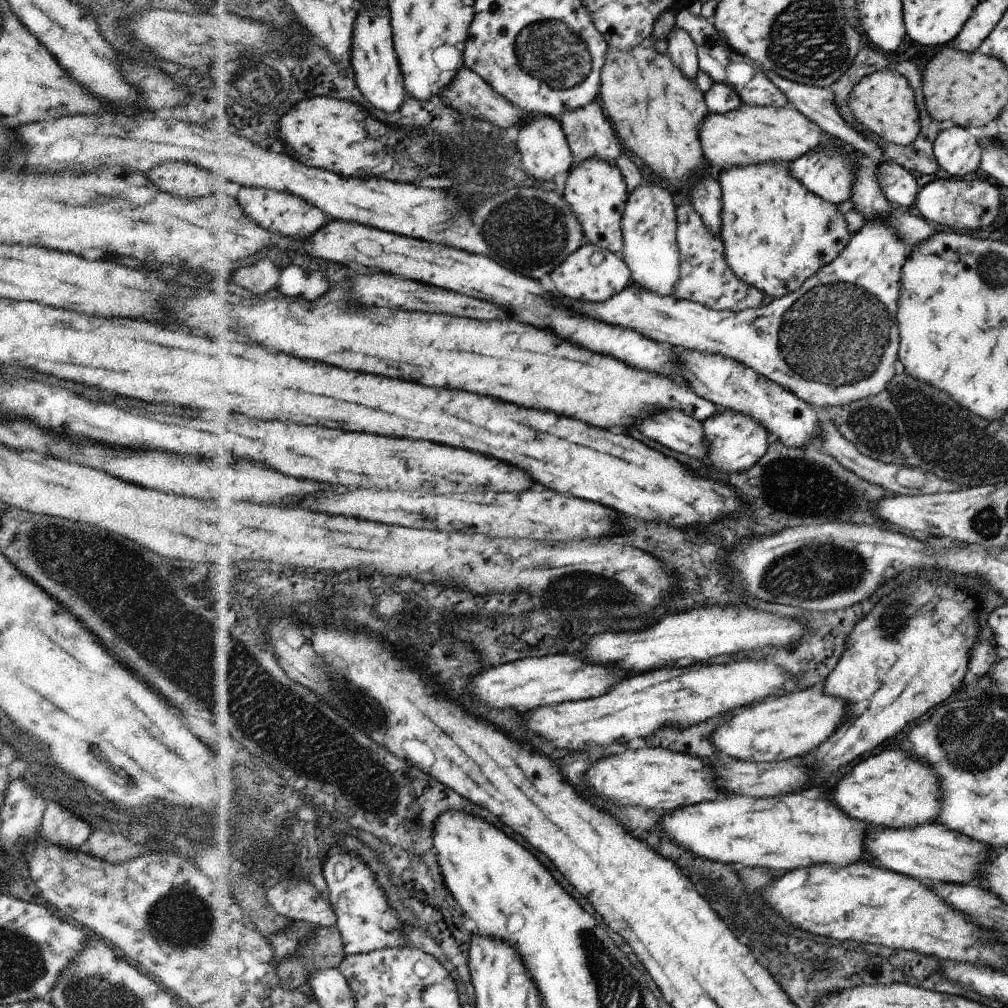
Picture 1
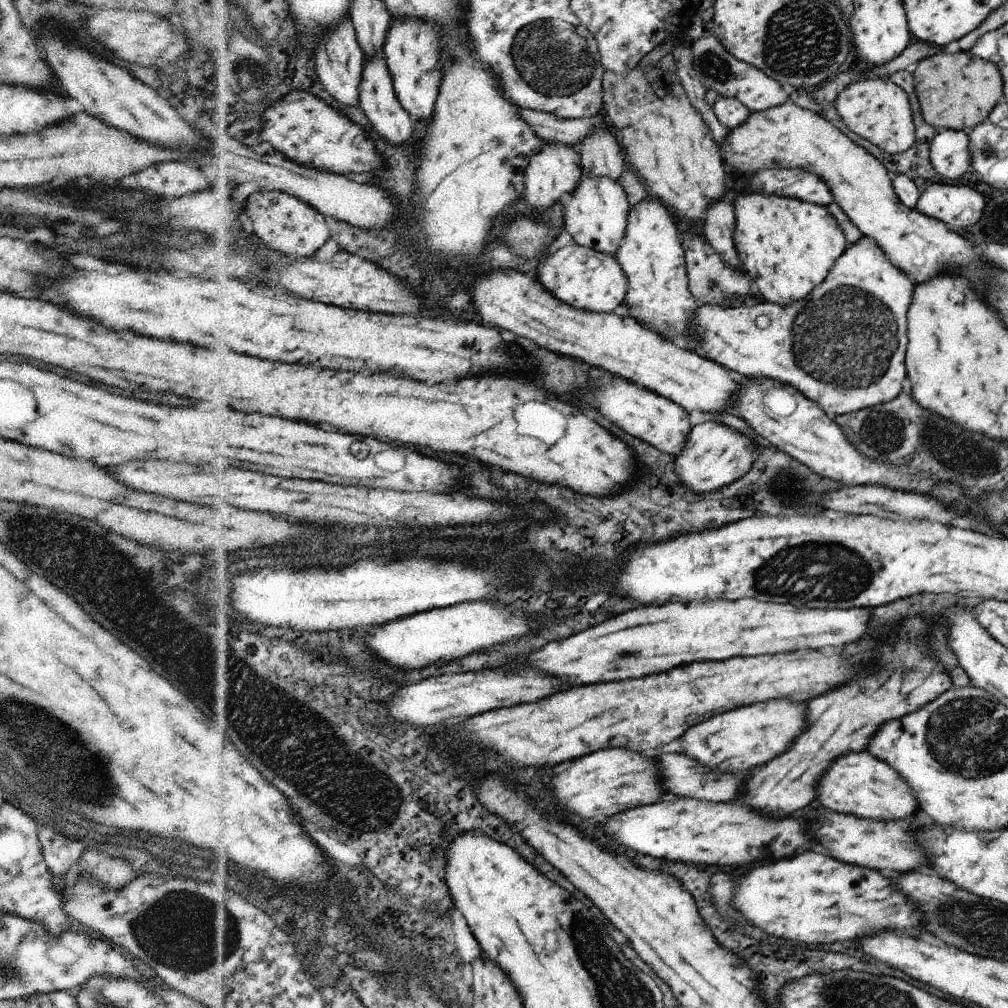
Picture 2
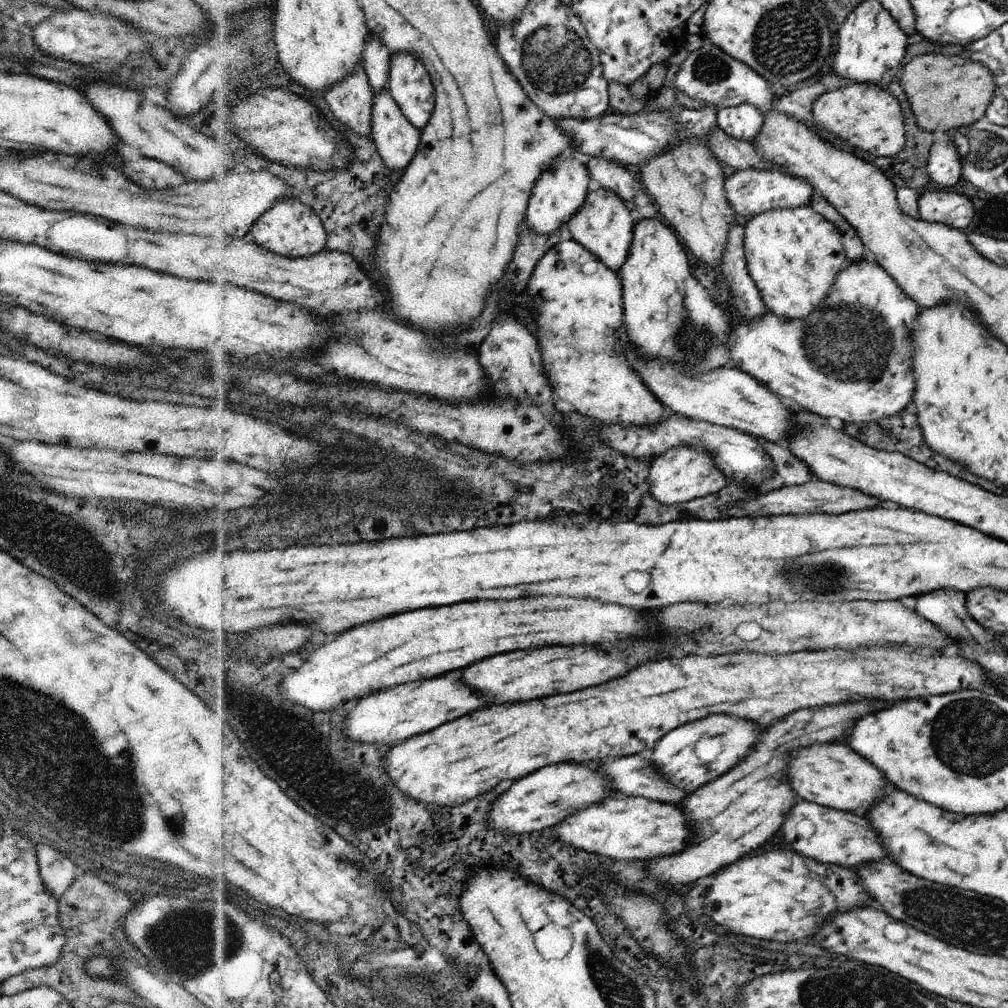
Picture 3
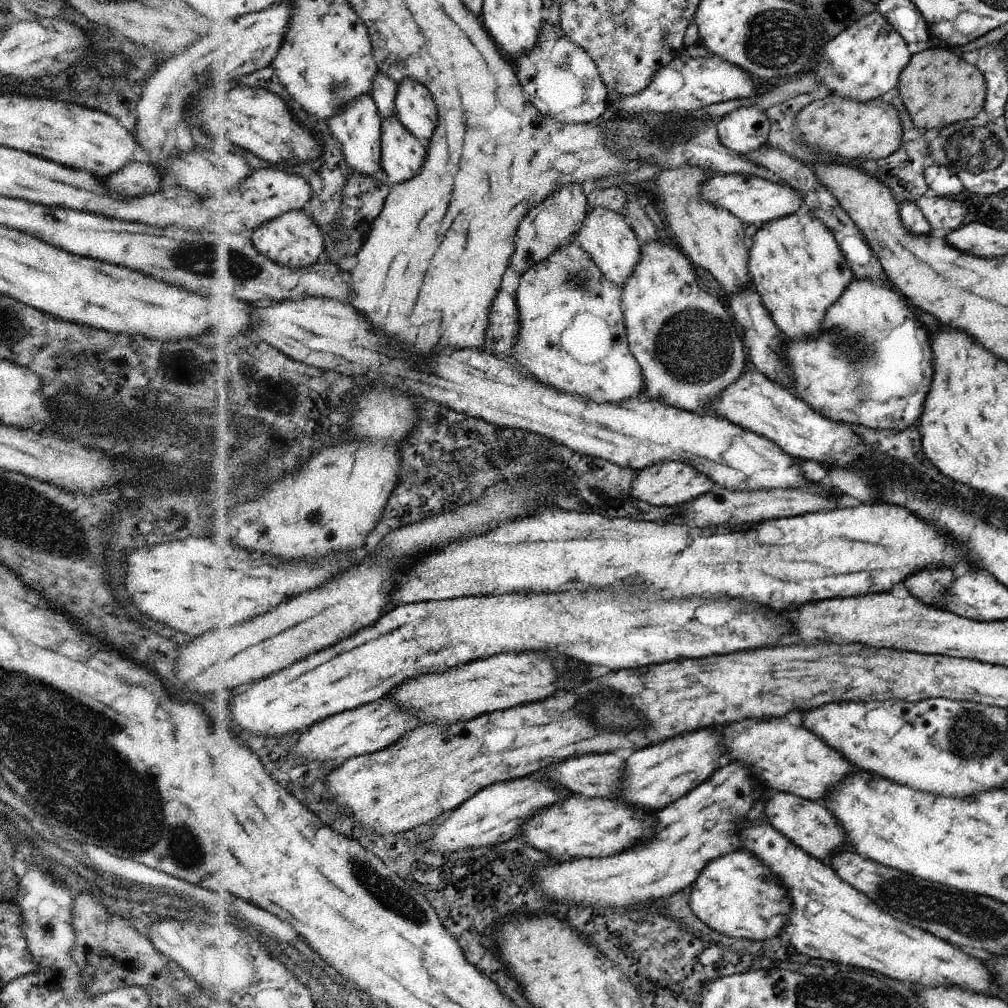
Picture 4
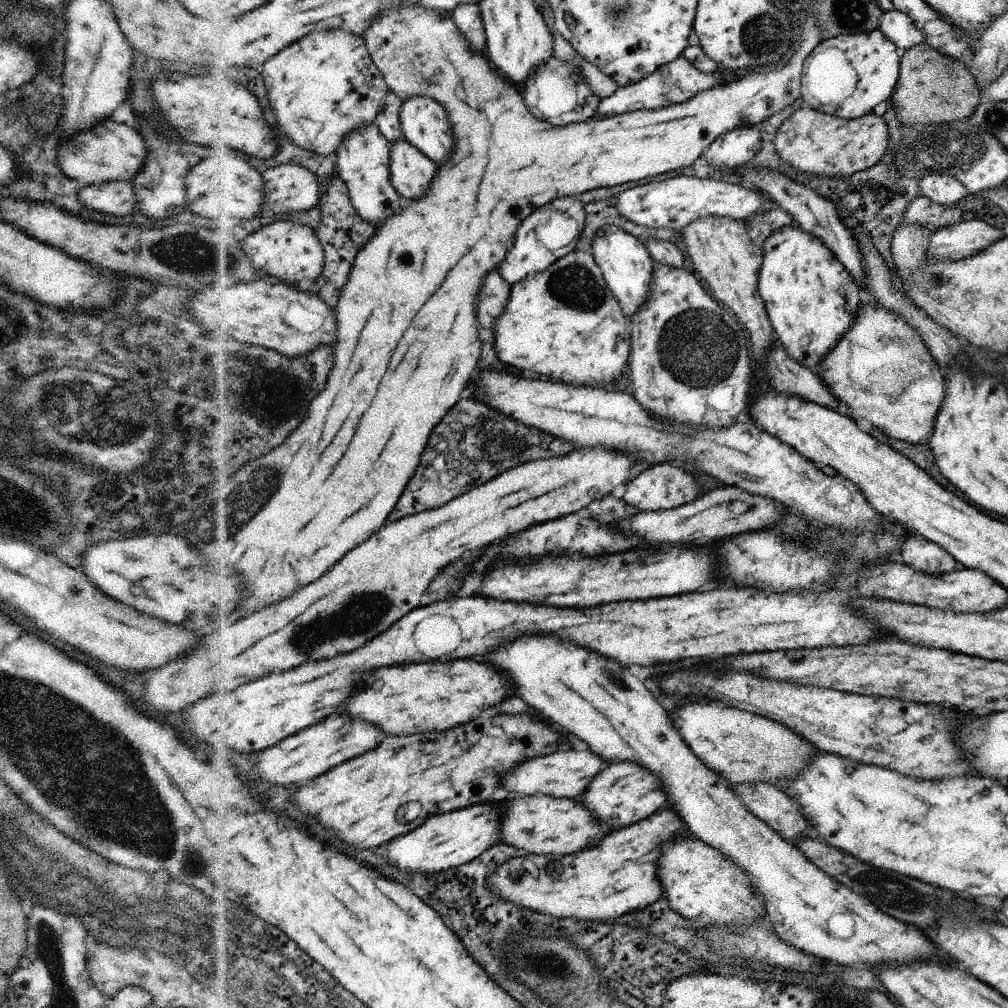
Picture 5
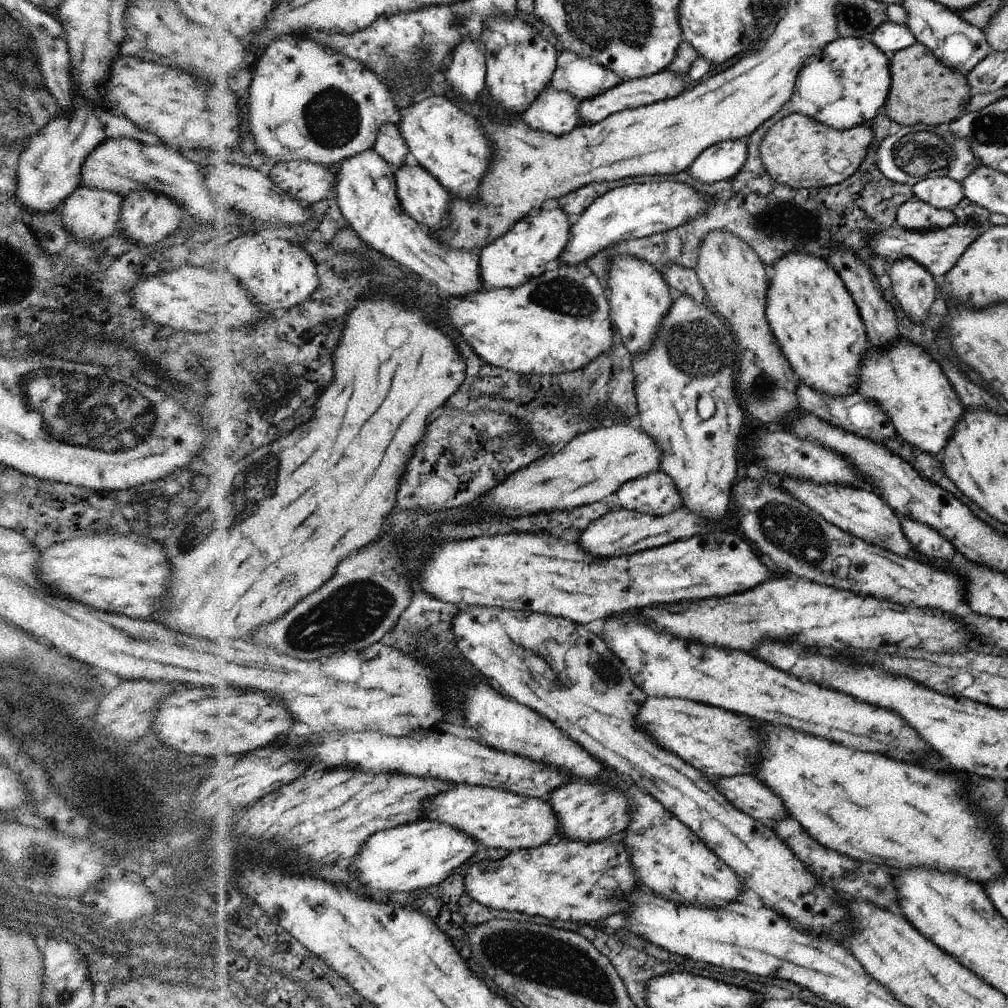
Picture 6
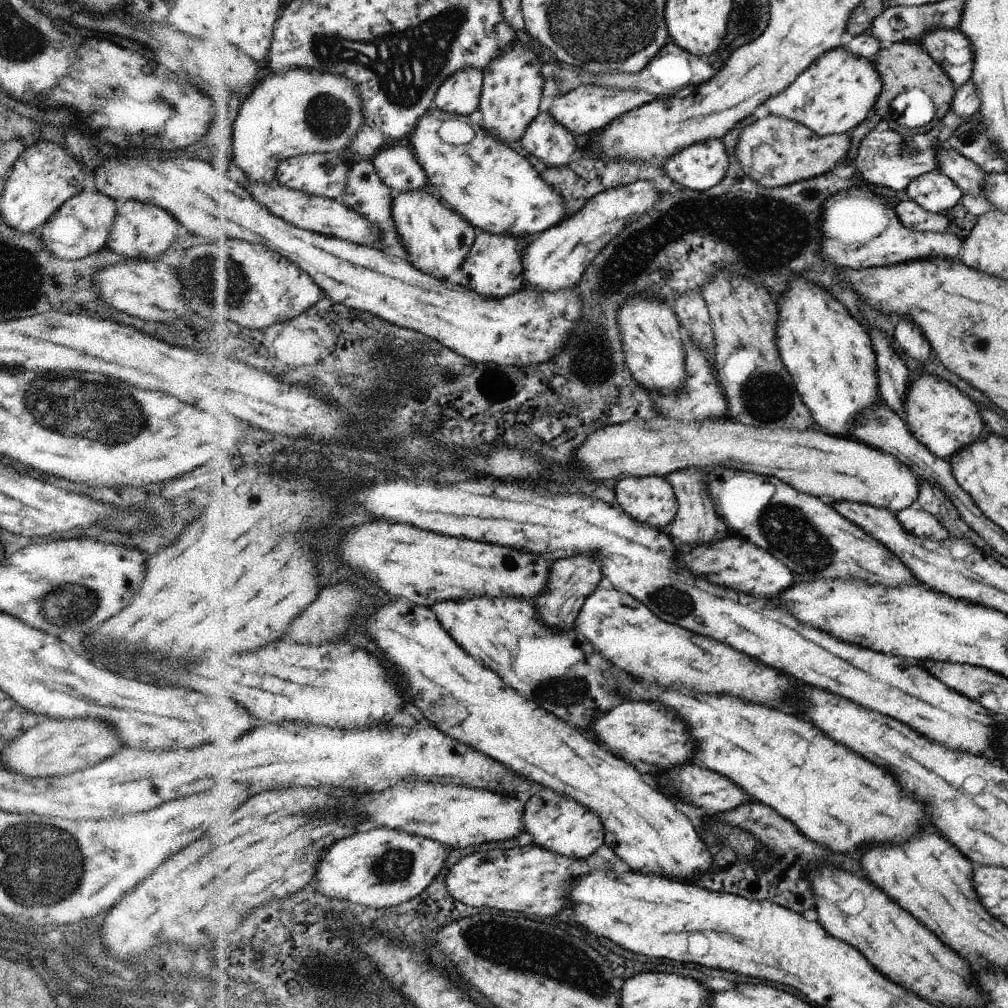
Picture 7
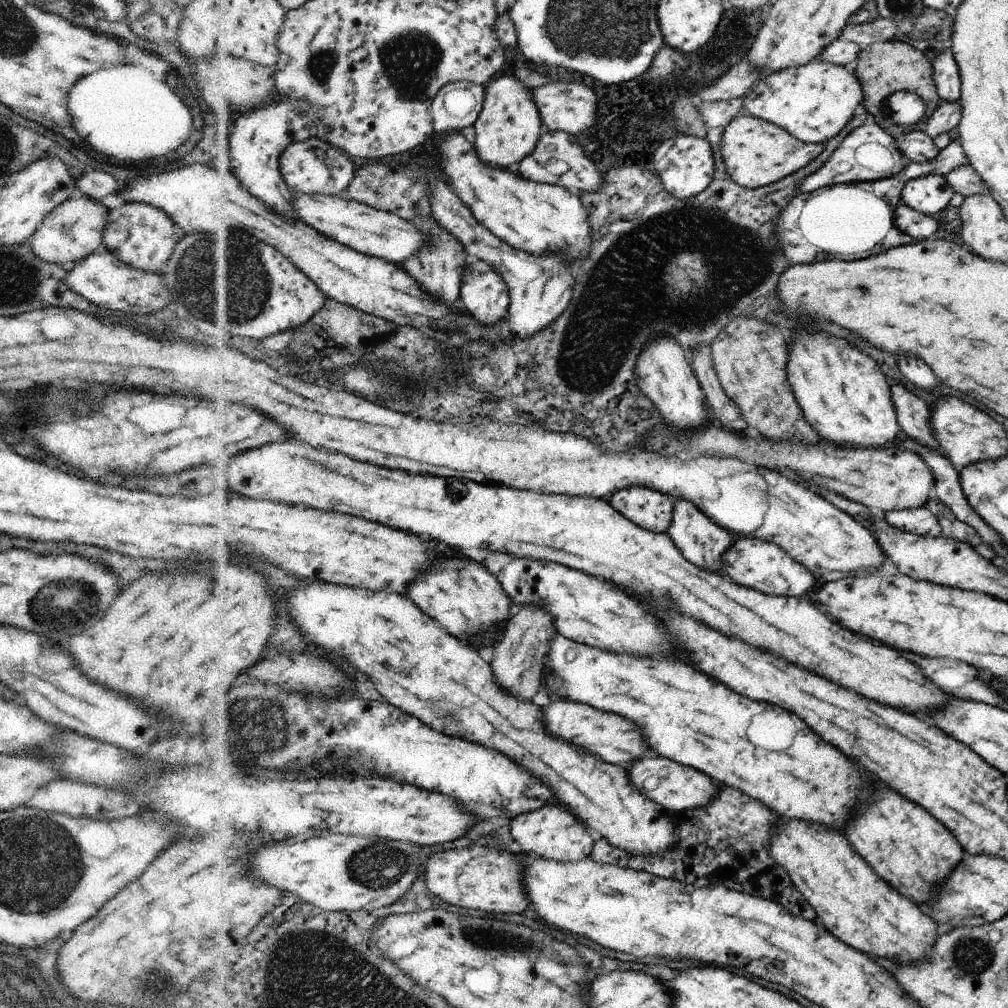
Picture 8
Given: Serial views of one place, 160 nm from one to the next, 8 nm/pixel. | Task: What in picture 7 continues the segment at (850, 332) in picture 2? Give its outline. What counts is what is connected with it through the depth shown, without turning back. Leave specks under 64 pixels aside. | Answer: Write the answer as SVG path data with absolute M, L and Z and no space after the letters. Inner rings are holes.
M922 373L908 385L902 416L908 430L938 458L949 459L975 444L986 433L986 424L976 410L976 404L956 386L934 374Z

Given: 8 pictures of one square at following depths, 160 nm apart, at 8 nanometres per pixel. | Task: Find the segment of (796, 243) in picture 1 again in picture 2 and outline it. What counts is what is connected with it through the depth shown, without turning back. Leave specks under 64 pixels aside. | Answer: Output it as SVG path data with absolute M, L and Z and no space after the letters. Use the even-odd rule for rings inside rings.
M746 188L733 202L735 214L732 235L741 270L746 273L753 284L758 298L791 305L810 296L815 286L824 282L838 258L848 250L847 237L838 221L828 212L827 207L779 194L766 194L750 191Z

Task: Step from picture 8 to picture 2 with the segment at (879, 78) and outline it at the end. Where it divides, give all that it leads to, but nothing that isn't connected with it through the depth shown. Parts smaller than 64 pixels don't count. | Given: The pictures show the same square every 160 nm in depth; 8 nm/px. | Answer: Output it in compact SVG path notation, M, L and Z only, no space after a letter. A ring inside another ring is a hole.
M942 50L934 56L921 60L913 73L913 81L924 120L935 129L972 130L981 122L988 120L995 106L1003 98L1003 75L999 67L996 66L996 63L977 57L970 51L961 50L956 53L948 53Z

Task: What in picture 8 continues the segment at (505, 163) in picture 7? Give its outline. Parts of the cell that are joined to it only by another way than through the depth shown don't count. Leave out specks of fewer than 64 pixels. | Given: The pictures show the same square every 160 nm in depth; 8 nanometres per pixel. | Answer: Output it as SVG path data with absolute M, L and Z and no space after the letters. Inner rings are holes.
M452 131L441 135L435 155L445 180L463 198L480 224L518 250L535 255L560 253L570 262L580 262L586 256L590 250L590 212L579 194L570 194L564 187L529 181L516 168L491 167L482 161L474 143L468 142L463 132Z

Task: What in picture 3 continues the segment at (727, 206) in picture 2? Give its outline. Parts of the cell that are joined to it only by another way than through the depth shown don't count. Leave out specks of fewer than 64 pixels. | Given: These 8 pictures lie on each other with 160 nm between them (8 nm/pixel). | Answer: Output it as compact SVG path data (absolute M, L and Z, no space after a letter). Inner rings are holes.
M737 221L731 226L726 252L719 264L735 298L735 308L740 319L755 319L768 312L765 301L750 276L743 249L744 224Z

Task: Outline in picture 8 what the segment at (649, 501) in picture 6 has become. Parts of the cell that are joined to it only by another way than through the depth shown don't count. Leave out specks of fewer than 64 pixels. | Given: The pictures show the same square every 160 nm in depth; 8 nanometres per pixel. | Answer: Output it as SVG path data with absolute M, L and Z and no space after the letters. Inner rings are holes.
M643 486L617 490L609 501L617 511L638 526L655 533L666 533L674 520L674 499Z

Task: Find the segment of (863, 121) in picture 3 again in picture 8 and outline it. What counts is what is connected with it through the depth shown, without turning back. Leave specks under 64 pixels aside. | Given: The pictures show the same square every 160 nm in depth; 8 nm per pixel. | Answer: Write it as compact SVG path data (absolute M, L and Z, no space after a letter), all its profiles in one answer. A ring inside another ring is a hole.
M740 114L733 118L725 128L721 143L729 177L749 189L774 185L775 182L803 169L819 157L825 147L823 143L802 142L784 130L784 127L750 114Z

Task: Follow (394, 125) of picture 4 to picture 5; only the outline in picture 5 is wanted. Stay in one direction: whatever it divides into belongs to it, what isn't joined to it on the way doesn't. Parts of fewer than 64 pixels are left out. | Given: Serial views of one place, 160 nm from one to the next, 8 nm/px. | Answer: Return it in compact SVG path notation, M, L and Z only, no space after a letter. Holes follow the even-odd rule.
M406 137L392 142L391 151L394 186L406 198L422 198L434 185L440 164Z

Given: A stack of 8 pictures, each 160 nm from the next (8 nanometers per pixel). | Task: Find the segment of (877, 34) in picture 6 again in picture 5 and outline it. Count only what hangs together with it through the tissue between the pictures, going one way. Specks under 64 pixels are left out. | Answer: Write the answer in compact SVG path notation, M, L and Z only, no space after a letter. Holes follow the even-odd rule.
M901 10L883 11L879 29L892 42L895 42L896 46L905 51L926 42L924 30L915 22L911 15Z

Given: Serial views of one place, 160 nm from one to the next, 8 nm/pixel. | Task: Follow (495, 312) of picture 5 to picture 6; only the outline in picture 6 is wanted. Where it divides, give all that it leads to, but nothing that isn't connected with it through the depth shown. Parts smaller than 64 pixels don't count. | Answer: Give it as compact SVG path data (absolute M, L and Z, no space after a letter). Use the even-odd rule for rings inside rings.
M376 148L358 153L336 168L338 173L337 197L352 228L381 253L396 258L400 264L412 268L426 282L436 282L442 288L444 298L468 296L484 288L480 278L478 254L464 250L448 250L424 230L404 208L400 200L396 168Z

